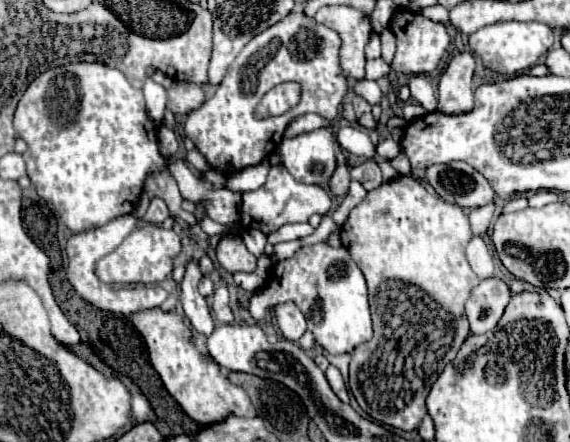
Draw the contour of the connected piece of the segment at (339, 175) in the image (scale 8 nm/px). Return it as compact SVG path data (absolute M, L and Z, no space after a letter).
M340 164L340 166L334 170L332 178L330 178L330 190L332 190L332 194L336 194L336 196L346 196L348 186L350 186L348 166L346 166L346 164Z

